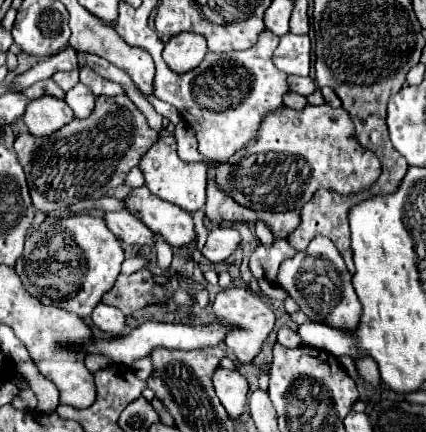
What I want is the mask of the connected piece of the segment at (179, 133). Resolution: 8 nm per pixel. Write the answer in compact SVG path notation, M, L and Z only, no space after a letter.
M178 123L176 125L176 141L178 141L178 155L182 161L186 163L207 163L216 164L216 161L206 159L204 155L198 153L198 143L196 143L196 135L186 127L186 123Z

